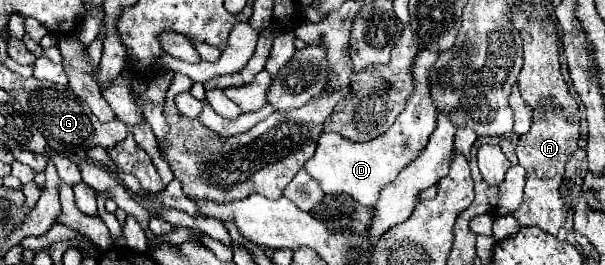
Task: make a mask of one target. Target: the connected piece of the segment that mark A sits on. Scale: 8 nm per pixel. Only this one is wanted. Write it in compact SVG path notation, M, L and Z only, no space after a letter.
M547 109L547 113L539 117L539 121L533 121L529 133L519 137L517 157L519 163L527 169L525 201L513 213L519 225L523 227L537 225L543 231L557 235L569 213L569 207L565 205L559 193L559 185L565 177L565 163L577 151L577 141L579 141L579 117L575 117L575 121L567 121L567 117L559 117L559 113L555 113L553 109Z

